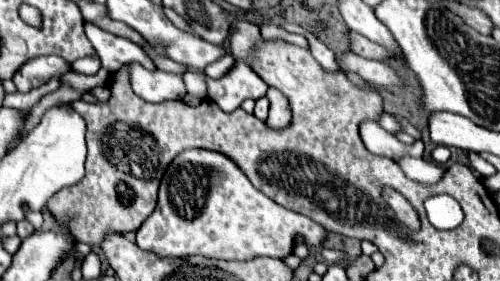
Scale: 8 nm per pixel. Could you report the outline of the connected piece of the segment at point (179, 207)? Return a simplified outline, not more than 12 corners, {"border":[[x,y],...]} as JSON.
{"border":[[222,153],[166,169],[136,245],[158,257],[286,257],[326,231]]}

